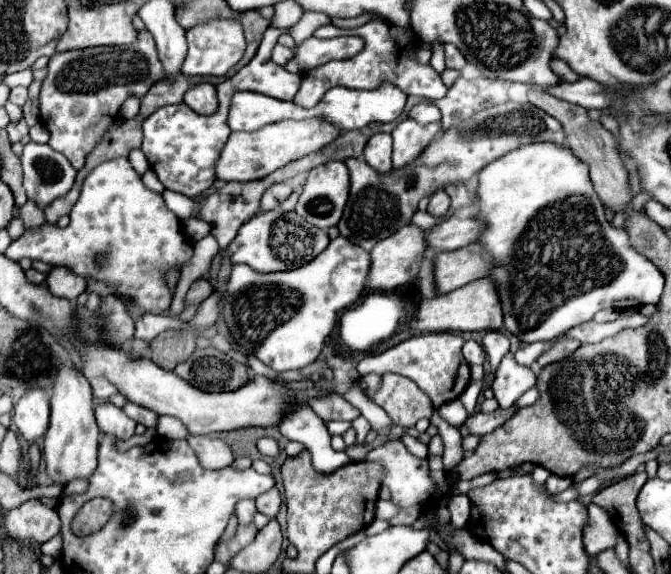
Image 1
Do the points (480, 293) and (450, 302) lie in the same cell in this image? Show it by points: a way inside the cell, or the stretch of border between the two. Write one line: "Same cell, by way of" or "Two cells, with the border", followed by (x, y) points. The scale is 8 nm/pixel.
Same cell, by way of (465, 302)

